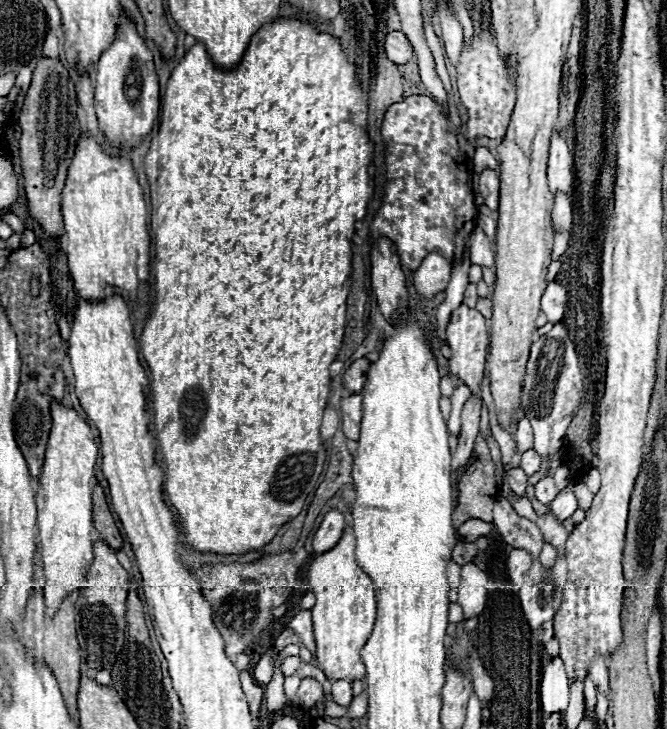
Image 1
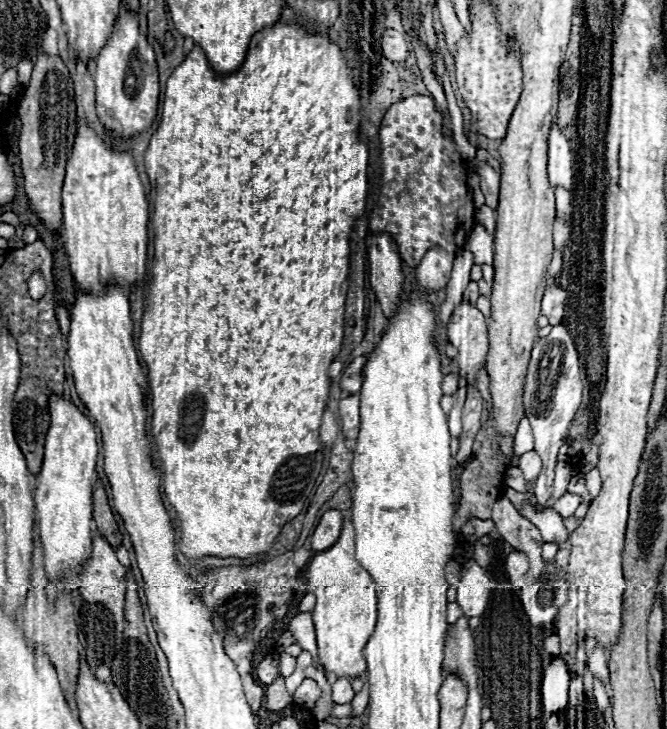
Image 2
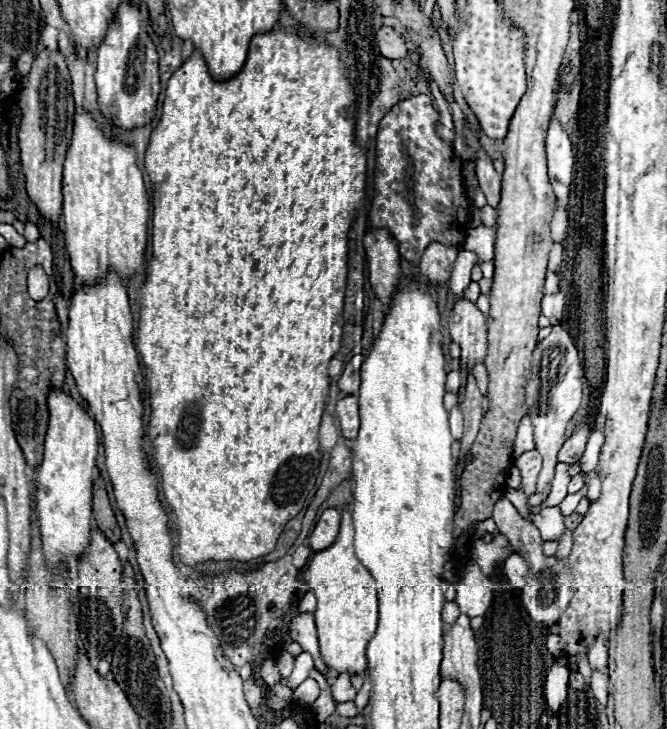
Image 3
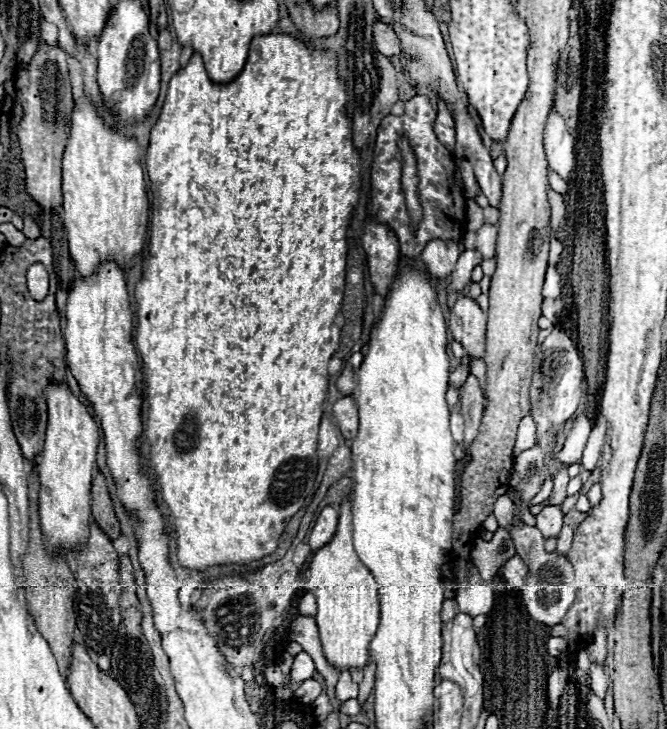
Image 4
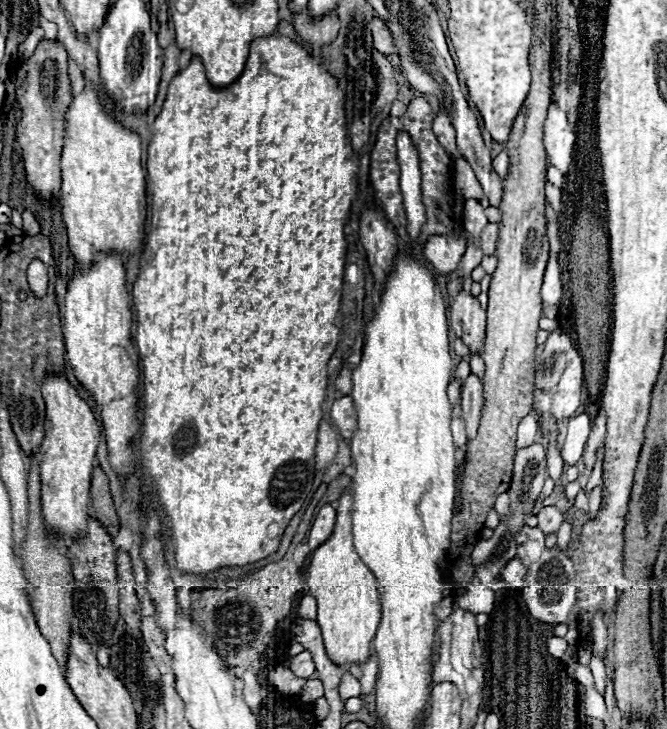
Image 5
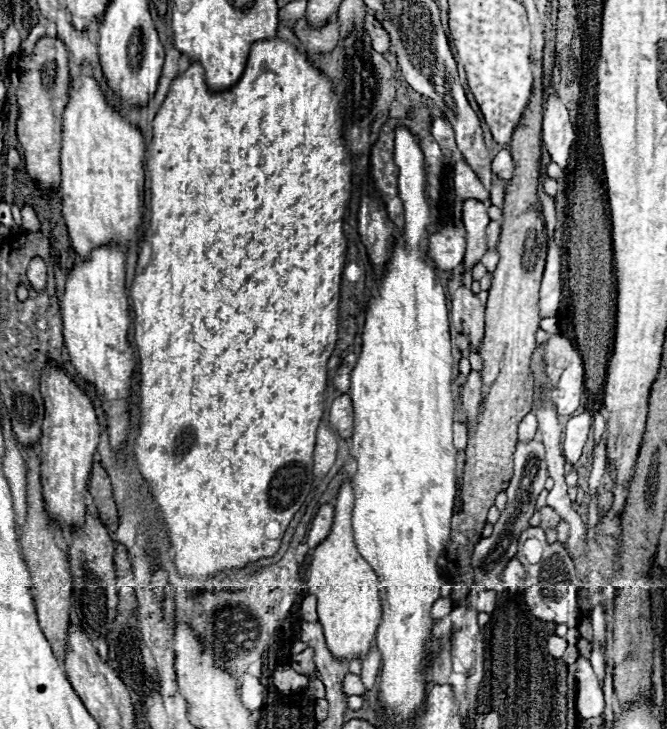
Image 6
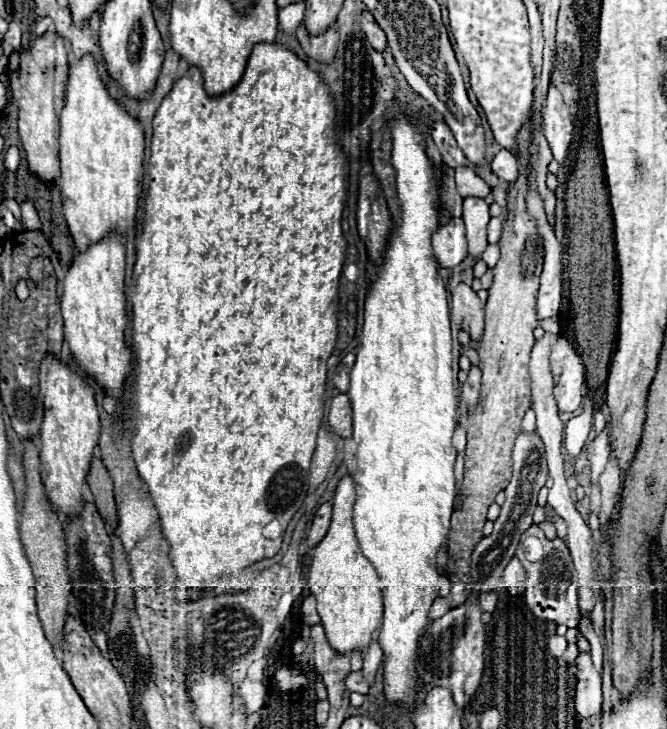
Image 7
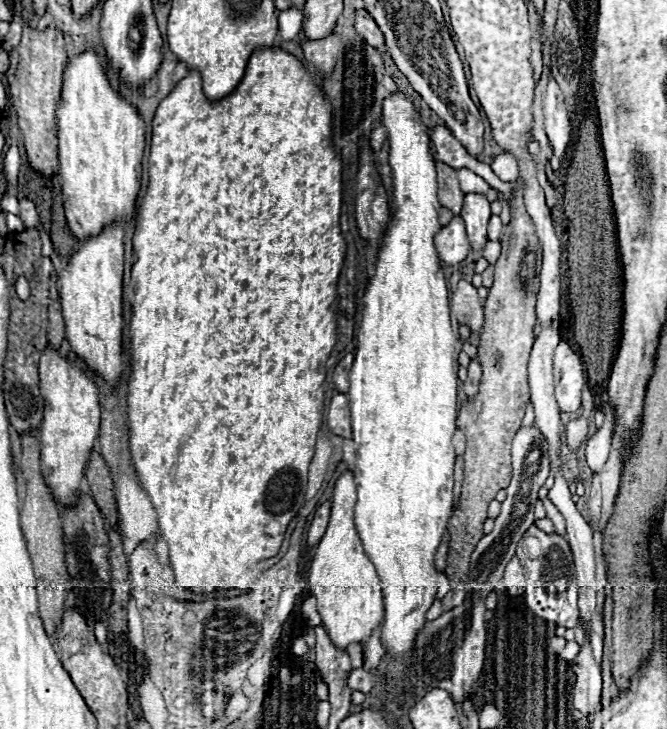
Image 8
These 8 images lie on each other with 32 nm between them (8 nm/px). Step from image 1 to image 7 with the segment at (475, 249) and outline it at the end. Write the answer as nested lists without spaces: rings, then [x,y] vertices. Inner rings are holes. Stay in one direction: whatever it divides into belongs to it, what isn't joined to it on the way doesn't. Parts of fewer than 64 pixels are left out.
[[[490,218],[488,224],[488,242],[498,242],[502,234],[502,220],[500,218]]]

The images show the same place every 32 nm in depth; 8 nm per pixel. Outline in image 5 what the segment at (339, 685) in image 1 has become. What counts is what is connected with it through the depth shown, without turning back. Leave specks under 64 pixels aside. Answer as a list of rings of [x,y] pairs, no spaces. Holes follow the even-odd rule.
[[[346,672],[340,680],[340,696],[346,700],[346,698],[352,698],[352,696],[360,696],[360,692],[362,692],[360,680],[356,680],[350,672]]]

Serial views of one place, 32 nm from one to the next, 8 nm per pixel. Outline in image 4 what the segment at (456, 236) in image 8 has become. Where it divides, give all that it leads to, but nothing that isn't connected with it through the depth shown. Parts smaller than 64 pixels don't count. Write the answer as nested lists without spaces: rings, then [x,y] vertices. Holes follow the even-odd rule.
[[[434,238],[422,252],[422,266],[432,278],[446,278],[454,270],[460,254],[464,252],[462,240]]]

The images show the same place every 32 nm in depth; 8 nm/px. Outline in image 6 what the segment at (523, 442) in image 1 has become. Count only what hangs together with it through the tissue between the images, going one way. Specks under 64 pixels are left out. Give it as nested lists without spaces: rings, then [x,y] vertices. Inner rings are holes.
[[[528,412],[522,420],[522,424],[518,427],[518,436],[520,440],[530,440],[536,436],[536,414],[534,412]]]

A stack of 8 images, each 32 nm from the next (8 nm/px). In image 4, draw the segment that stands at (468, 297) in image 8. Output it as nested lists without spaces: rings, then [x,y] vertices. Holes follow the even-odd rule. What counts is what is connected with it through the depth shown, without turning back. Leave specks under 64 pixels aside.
[[[460,294],[450,308],[448,328],[466,348],[466,358],[482,358],[486,344],[486,312],[480,310],[476,300]]]

